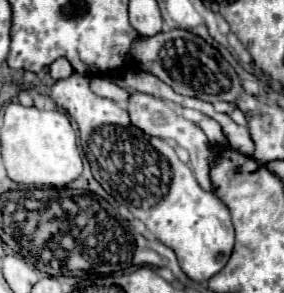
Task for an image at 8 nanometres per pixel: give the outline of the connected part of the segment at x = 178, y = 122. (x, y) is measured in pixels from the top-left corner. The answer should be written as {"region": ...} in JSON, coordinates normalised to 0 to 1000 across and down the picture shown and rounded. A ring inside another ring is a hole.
{"region":[[[475,314],[475,341],[461,341],[461,355],[447,355],[447,375],[454,375],[454,396],[461,396],[461,416],[482,430],[482,437],[504,437],[504,451],[518,451],[525,464],[560,464],[574,478],[616,478],[637,505],[651,505],[665,526],[673,526],[673,573],[687,587],[687,608],[701,621],[701,635],[729,655],[743,655],[743,608],[736,608],[736,587],[743,587],[743,567],[764,539],[764,519],[750,505],[750,491],[729,478],[722,451],[673,410],[644,403],[637,389],[623,389],[609,375],[609,362],[595,362],[581,341],[560,341],[546,328],[525,328],[525,321],[496,321],[496,314]]]}

